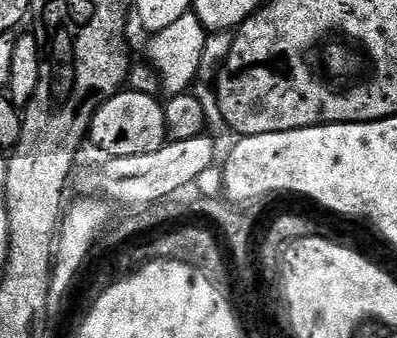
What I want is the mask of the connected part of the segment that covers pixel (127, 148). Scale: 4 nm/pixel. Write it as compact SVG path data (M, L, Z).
M122 89L102 102L93 113L89 125L88 141L93 141L102 150L102 155L110 158L159 152L159 148L163 148L167 141L164 105L160 101L157 103L149 94L129 89Z

